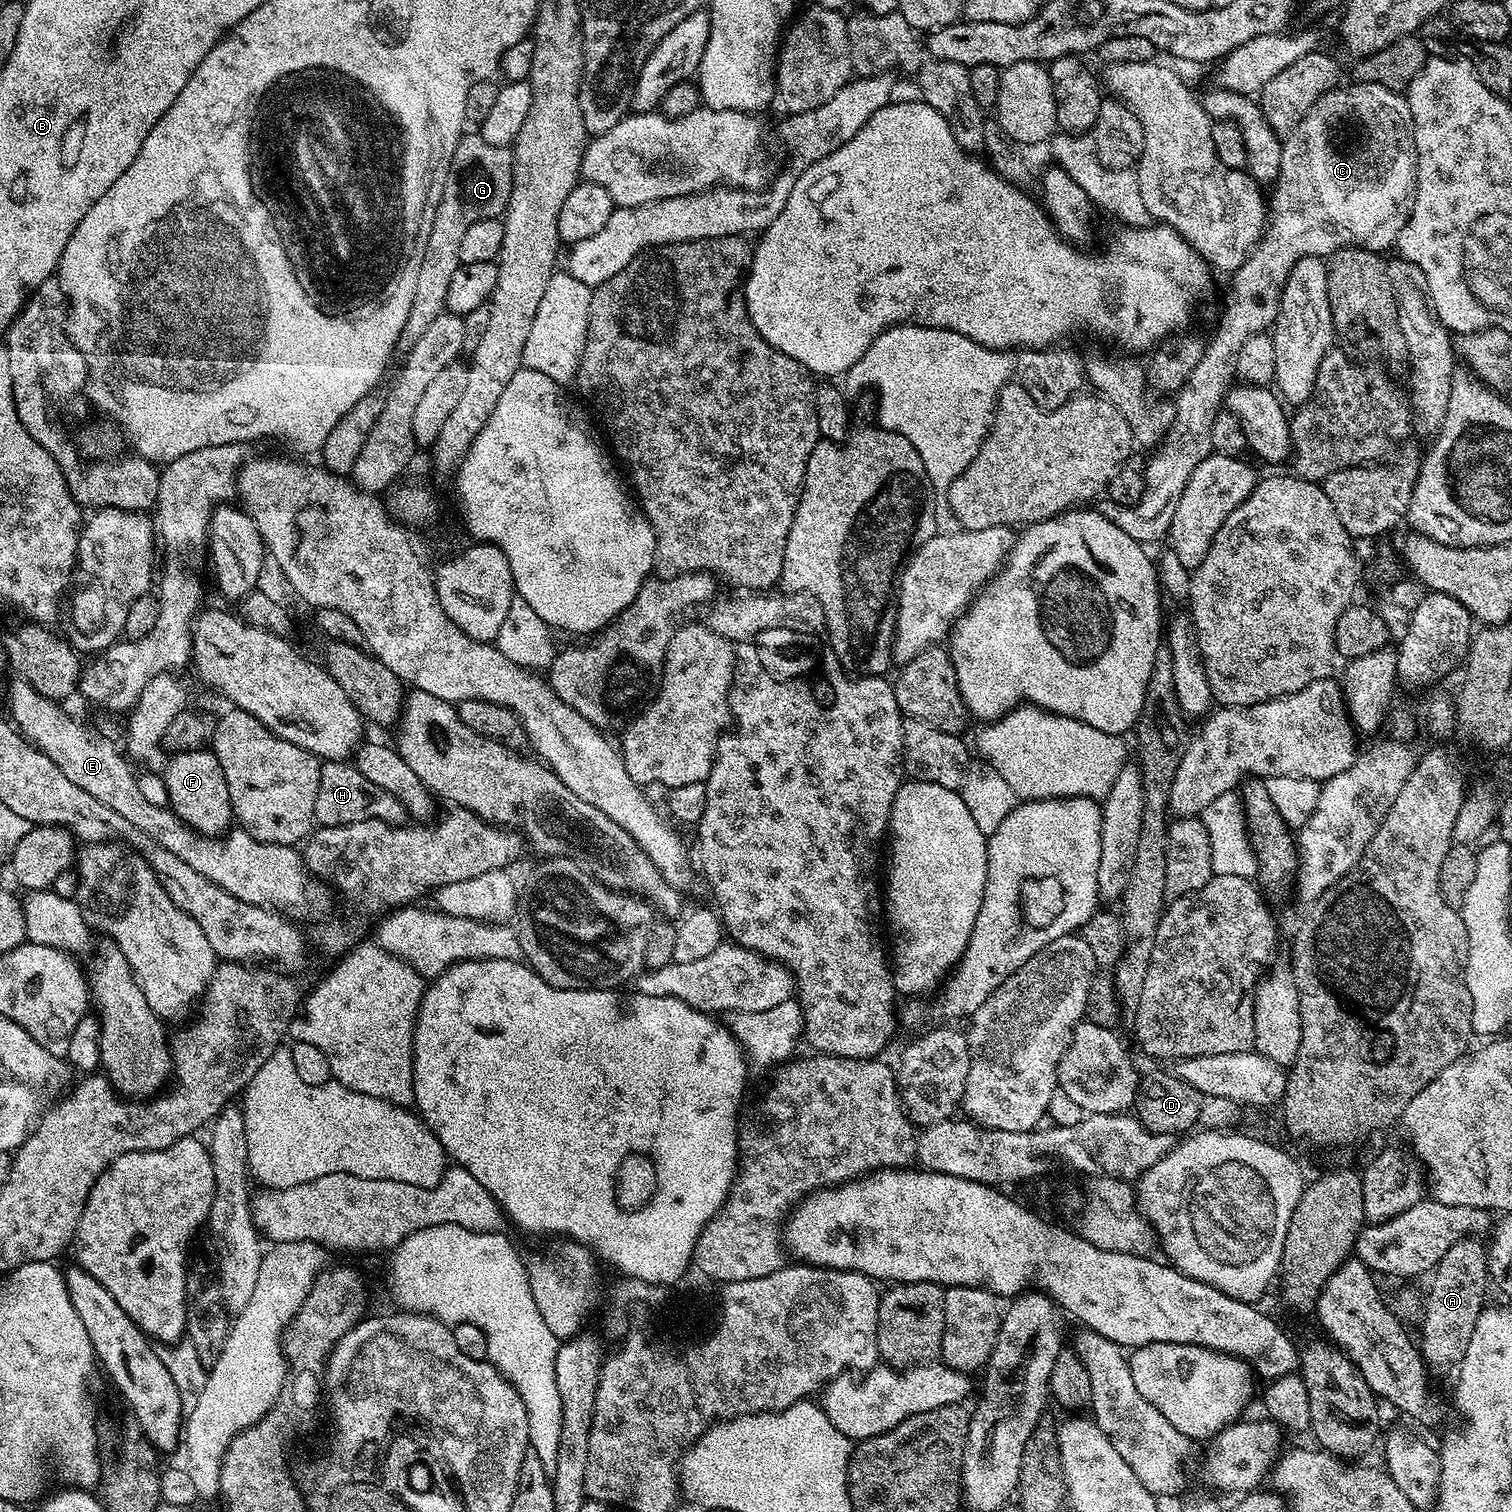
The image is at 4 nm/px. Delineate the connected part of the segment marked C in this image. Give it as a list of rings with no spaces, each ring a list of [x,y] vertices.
[[[1359,82],[1345,83],[1343,86],[1331,88],[1326,94],[1322,94],[1322,98],[1318,98],[1318,102],[1314,102],[1314,106],[1310,106],[1310,110],[1306,114],[1306,118],[1302,118],[1302,122],[1298,122],[1298,126],[1292,131],[1291,136],[1283,137],[1280,145],[1280,176],[1274,181],[1274,189],[1276,188],[1276,197],[1271,197],[1270,210],[1276,214],[1276,217],[1271,217],[1270,223],[1267,225],[1266,231],[1256,247],[1244,257],[1244,261],[1234,269],[1232,276],[1232,290],[1228,294],[1228,302],[1224,306],[1224,314],[1220,318],[1220,325],[1216,328],[1216,333],[1212,336],[1212,341],[1207,341],[1204,357],[1198,362],[1198,366],[1194,366],[1194,370],[1190,374],[1188,381],[1184,383],[1184,387],[1179,392],[1175,393],[1174,409],[1176,417],[1172,424],[1172,428],[1165,433],[1162,443],[1147,457],[1144,465],[1144,477],[1146,478],[1146,486],[1140,501],[1129,508],[1122,508],[1119,504],[1111,502],[1103,505],[1102,511],[1107,520],[1112,520],[1114,526],[1118,526],[1118,530],[1122,530],[1126,534],[1130,534],[1130,538],[1134,538],[1140,544],[1151,546],[1155,540],[1163,541],[1170,530],[1170,522],[1174,522],[1174,510],[1178,510],[1178,498],[1182,498],[1182,490],[1186,490],[1186,482],[1190,482],[1190,474],[1194,474],[1194,470],[1198,470],[1198,462],[1202,462],[1207,456],[1213,455],[1214,449],[1212,446],[1212,427],[1214,426],[1214,418],[1222,411],[1226,404],[1226,397],[1232,387],[1234,387],[1234,377],[1236,376],[1236,359],[1242,350],[1242,346],[1246,346],[1246,342],[1251,336],[1263,333],[1265,330],[1271,329],[1276,322],[1276,315],[1280,309],[1280,299],[1282,298],[1282,290],[1286,286],[1286,278],[1290,274],[1290,270],[1298,263],[1303,256],[1318,256],[1321,258],[1331,257],[1333,252],[1339,248],[1365,248],[1371,252],[1378,252],[1381,254],[1387,253],[1387,248],[1390,249],[1395,245],[1396,240],[1400,237],[1400,232],[1404,229],[1405,222],[1412,217],[1412,207],[1416,198],[1416,192],[1378,192],[1376,190],[1376,174],[1372,170],[1378,170],[1374,166],[1378,166],[1376,158],[1380,156],[1380,144],[1378,140],[1384,136],[1388,138],[1388,124],[1398,124],[1400,120],[1412,120],[1406,116],[1412,116],[1410,106],[1408,105],[1407,95],[1401,94],[1395,88],[1387,88],[1386,86],[1378,86],[1377,84],[1361,84]]]

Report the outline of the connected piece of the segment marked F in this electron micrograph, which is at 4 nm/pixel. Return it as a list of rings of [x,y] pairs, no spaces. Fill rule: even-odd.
[[[210,750],[176,752],[172,761],[162,769],[168,791],[168,804],[177,819],[183,820],[193,832],[216,838],[229,831],[233,823],[232,803],[222,768]]]

